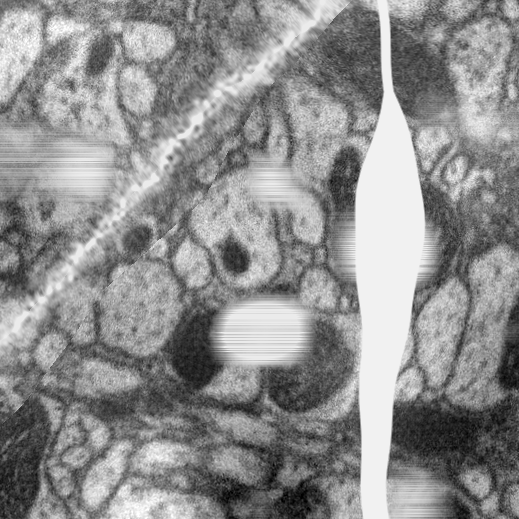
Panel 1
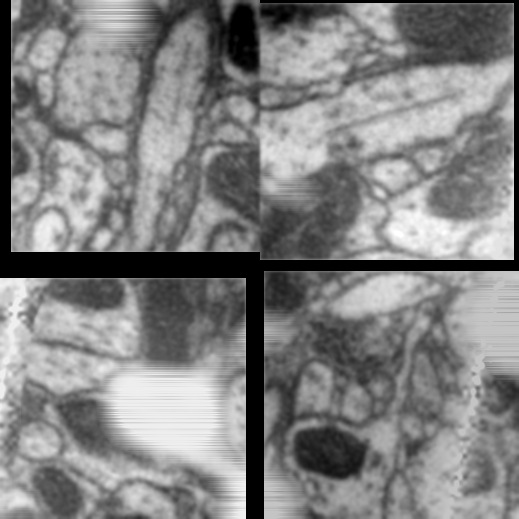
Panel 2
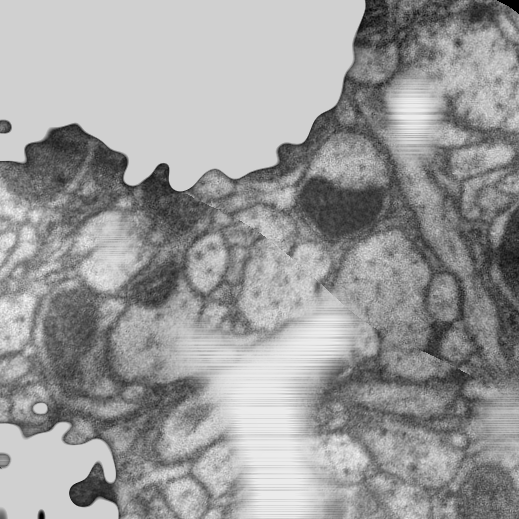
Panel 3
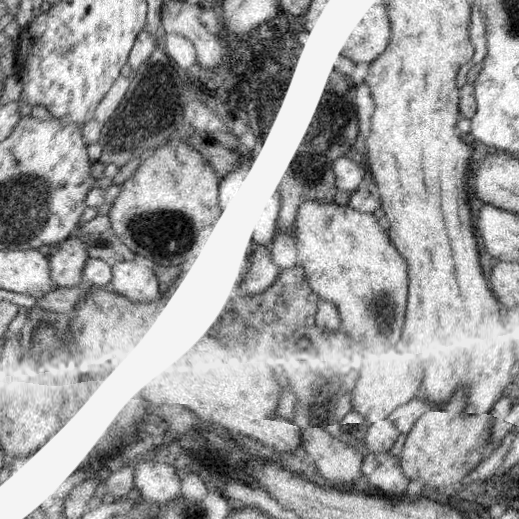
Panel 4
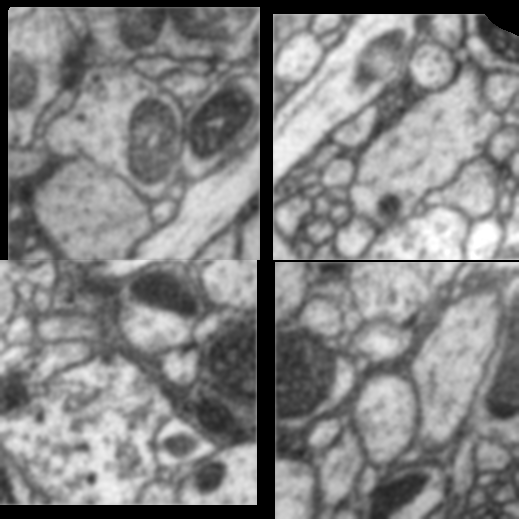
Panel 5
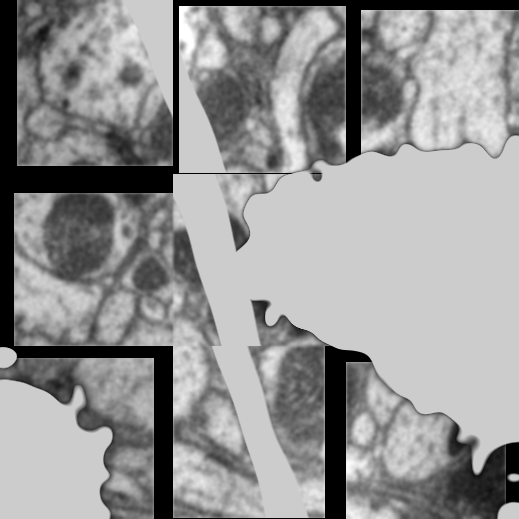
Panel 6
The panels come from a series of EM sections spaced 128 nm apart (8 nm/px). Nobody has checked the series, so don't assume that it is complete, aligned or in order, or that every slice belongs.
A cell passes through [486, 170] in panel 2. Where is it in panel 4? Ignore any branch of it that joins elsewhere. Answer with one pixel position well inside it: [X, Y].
[349, 257]

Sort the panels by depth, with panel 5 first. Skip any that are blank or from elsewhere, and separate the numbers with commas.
5, 3, 1, 2, 6, 4

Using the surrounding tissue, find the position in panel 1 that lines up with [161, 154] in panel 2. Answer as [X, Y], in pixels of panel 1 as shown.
[61, 366]

